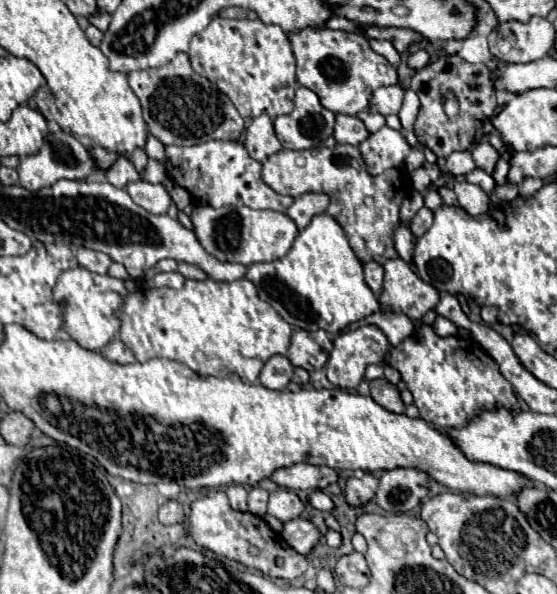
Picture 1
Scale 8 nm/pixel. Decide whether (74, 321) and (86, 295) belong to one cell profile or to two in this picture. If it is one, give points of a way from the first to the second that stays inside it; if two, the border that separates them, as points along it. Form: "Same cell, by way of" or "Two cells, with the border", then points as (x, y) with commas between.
Same cell, by way of (72, 306)

